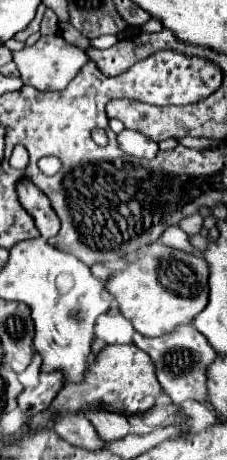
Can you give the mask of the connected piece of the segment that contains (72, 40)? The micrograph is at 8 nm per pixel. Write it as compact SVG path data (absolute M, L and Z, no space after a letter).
M59 24L59 34L61 34L69 44L73 44L73 46L77 46L77 48L81 48L81 50L87 50L87 48L89 48L89 40L87 40L77 28L73 28L71 24Z

